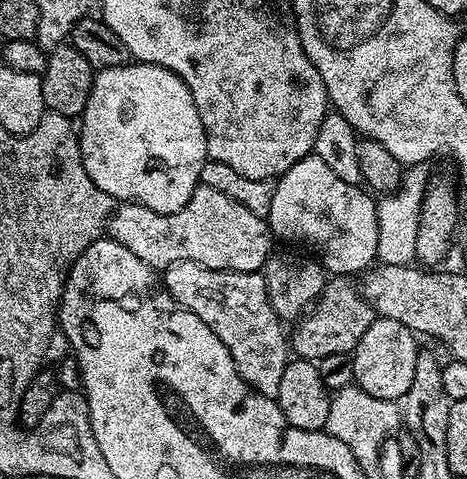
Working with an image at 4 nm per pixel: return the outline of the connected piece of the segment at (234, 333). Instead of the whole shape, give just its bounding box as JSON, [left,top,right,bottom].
[161,262,289,397]

